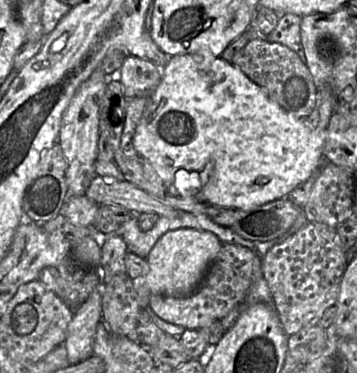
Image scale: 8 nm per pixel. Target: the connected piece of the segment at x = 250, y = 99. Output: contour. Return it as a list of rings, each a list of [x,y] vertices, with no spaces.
[[[190,54],[174,55],[170,57],[166,67],[161,70],[161,80],[149,95],[143,115],[133,136],[133,146],[139,155],[146,158],[153,165],[158,175],[167,185],[174,184],[175,188],[179,190],[179,187],[176,185],[178,177],[183,183],[182,175],[191,178],[195,177],[196,173],[200,174],[202,171],[208,171],[208,168],[210,168],[209,181],[192,196],[212,206],[227,207],[235,210],[249,210],[285,198],[298,185],[308,180],[313,173],[317,172],[325,161],[323,157],[325,131],[317,128],[311,129],[304,123],[303,119],[290,115],[270,97],[264,88],[253,82],[237,66],[224,60],[221,56],[219,58],[208,57],[202,62],[196,62]]]

